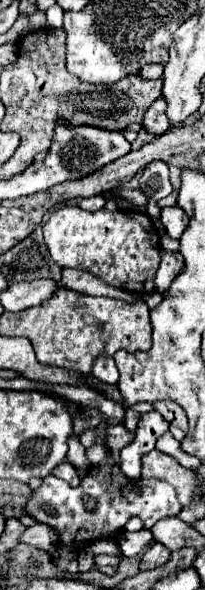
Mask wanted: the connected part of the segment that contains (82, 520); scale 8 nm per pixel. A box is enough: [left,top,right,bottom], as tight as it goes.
[24,425,182,551]

